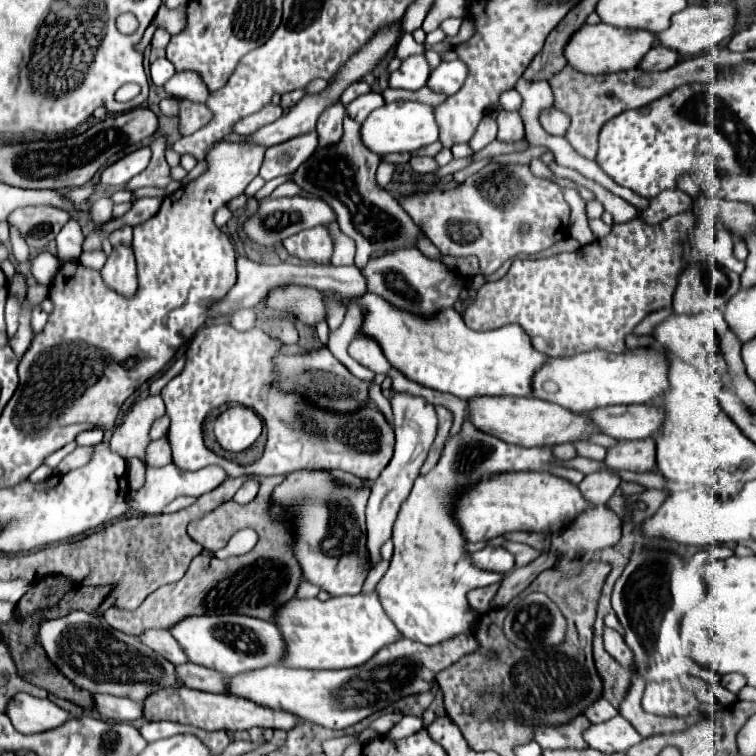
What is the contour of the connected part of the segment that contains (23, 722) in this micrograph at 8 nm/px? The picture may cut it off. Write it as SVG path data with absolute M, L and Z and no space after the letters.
M19 692L17 696L13 696L5 714L13 722L15 730L21 734L45 732L45 730L57 728L69 720L69 712L59 708L51 700L47 700L47 698L39 700L25 692Z

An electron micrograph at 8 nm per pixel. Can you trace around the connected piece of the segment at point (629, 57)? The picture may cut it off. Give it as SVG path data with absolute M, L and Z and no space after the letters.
M583 24L581 30L573 34L573 40L565 46L565 60L567 64L573 64L577 72L585 74L609 74L609 72L621 72L629 68L637 68L641 58L649 52L649 48L655 46L655 34L643 32L643 30L625 30L615 28L609 24Z

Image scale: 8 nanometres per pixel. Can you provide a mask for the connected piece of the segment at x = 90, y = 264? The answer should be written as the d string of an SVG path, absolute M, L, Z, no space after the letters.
M87 252L87 254L81 254L79 262L87 268L93 268L93 270L101 270L103 264L105 264L107 256L103 252Z

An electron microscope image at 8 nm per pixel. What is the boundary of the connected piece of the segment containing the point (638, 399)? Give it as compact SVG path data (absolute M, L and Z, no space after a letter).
M637 348L623 354L591 350L577 356L549 358L549 364L533 376L535 398L559 404L571 412L589 412L613 404L647 404L657 400L667 388L667 358L655 348Z

